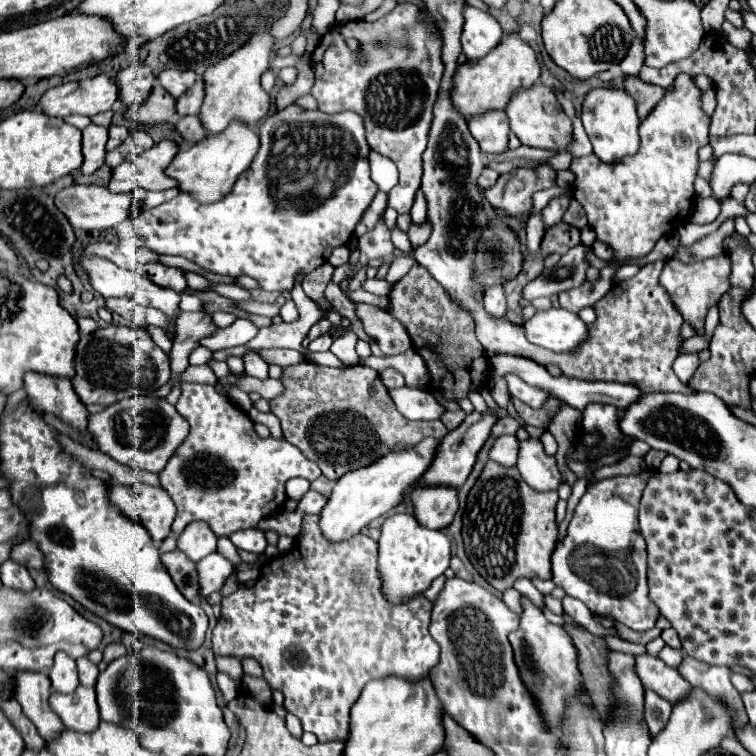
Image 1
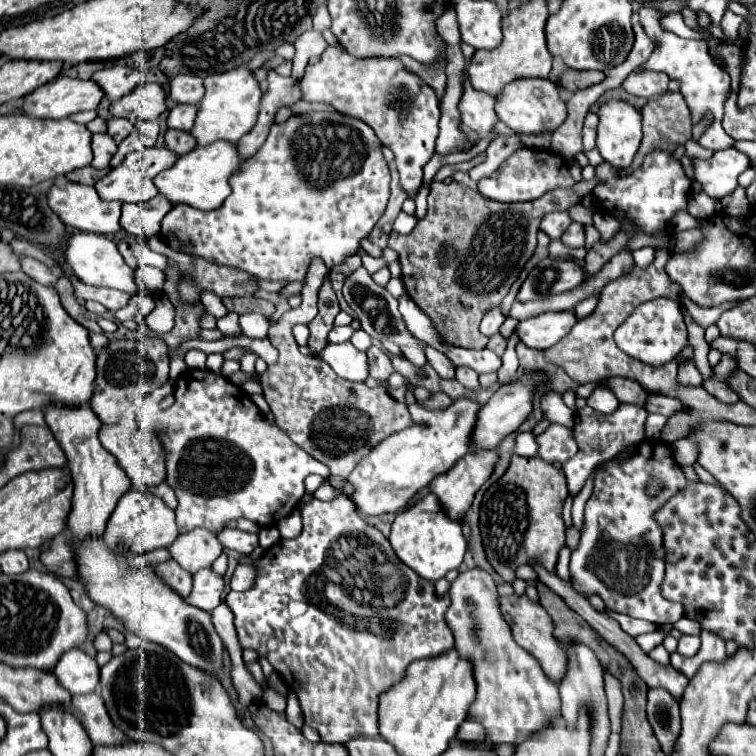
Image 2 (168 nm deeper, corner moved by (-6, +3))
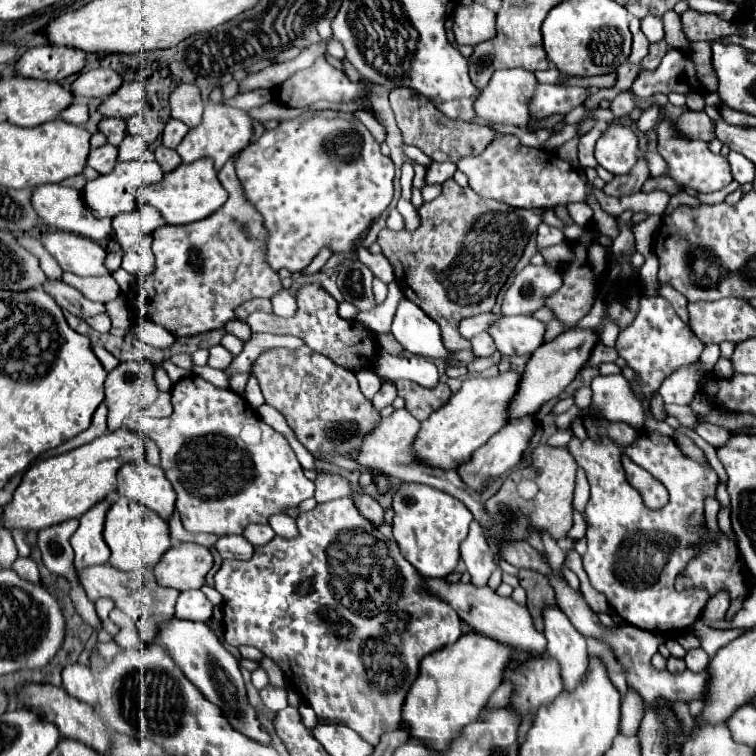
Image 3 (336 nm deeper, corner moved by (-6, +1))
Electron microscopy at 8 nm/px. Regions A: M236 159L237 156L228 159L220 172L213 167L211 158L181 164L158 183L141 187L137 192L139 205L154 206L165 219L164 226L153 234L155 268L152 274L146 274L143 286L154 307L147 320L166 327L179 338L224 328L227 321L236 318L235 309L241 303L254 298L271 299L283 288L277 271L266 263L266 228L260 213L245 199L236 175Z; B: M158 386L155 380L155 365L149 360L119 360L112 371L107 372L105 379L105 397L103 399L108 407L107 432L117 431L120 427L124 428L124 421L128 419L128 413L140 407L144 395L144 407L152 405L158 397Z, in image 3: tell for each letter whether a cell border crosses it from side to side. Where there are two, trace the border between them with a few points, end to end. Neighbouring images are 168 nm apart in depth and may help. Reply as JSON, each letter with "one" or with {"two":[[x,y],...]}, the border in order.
{"A":{"two":[[219,172],[217,179],[227,198],[216,210],[199,221],[183,225],[165,224]]},"B":"one"}

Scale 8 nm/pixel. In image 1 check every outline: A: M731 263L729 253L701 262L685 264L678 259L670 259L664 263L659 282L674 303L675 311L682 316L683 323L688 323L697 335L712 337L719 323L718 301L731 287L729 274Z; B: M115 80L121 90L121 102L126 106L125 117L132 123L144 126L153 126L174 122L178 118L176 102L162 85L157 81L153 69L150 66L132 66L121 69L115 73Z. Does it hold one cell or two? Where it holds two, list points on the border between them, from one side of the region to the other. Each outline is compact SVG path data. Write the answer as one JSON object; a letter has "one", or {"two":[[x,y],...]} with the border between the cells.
{"A":{"two":[[716,305],[712,305],[706,312],[703,325],[705,334]]},"B":{"two":[[157,81],[150,89],[150,93],[143,103],[126,107]]}}

